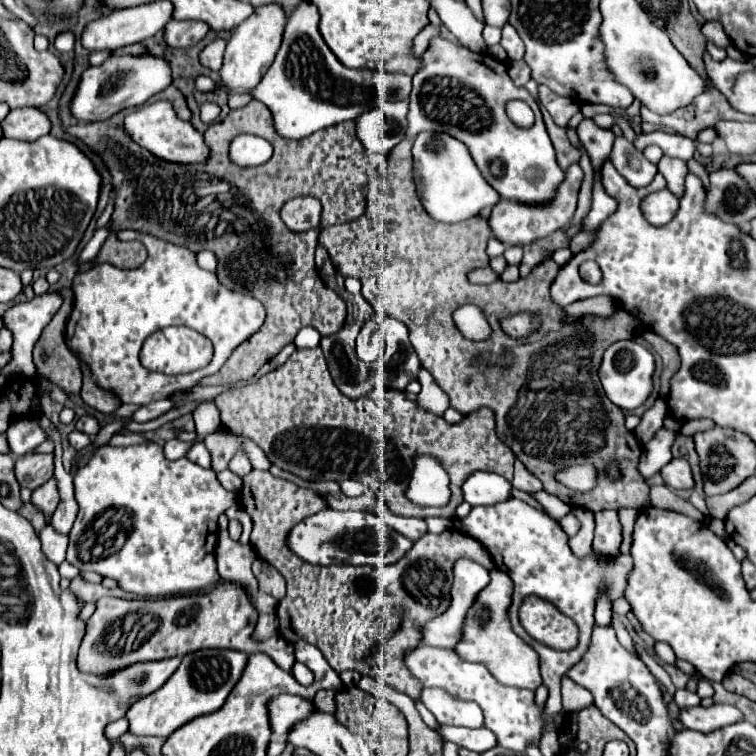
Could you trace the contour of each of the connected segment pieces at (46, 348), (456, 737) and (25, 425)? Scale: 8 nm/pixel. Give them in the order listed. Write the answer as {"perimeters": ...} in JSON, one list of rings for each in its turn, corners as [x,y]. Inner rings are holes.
{"perimeters":[[[[57,289],[59,295],[63,295],[63,307],[59,307],[59,311],[53,315],[51,323],[43,329],[39,341],[35,343],[33,349],[33,361],[37,367],[39,375],[45,375],[49,381],[53,381],[55,385],[59,385],[67,395],[79,393],[81,391],[81,369],[79,369],[79,361],[75,359],[75,355],[69,351],[63,335],[65,335],[65,327],[67,327],[67,319],[71,315],[71,307],[73,307],[73,291],[71,289]],[[41,355],[47,355],[47,359],[43,359]]],[[[439,725],[437,733],[443,739],[449,739],[457,745],[463,745],[465,749],[471,749],[475,753],[483,753],[497,745],[497,737],[493,731],[479,727],[479,729],[461,729],[461,727],[449,727],[449,725]]],[[[31,415],[13,419],[5,435],[7,435],[13,455],[25,455],[47,439],[43,429],[35,423],[35,419]]]]}

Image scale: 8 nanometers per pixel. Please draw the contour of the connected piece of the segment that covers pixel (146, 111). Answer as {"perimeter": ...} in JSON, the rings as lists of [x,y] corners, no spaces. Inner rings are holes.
{"perimeter":[[[157,101],[153,105],[145,105],[143,109],[137,109],[125,117],[125,131],[145,149],[149,149],[153,155],[167,159],[167,161],[177,161],[177,163],[199,163],[205,161],[207,157],[207,147],[203,143],[203,135],[193,129],[191,123],[181,121],[169,101]]]}

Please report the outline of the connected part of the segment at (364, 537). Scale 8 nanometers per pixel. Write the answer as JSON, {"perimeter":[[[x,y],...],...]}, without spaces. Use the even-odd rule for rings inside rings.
{"perimeter":[[[323,509],[299,521],[287,533],[287,547],[311,565],[387,565],[399,561],[413,543],[389,529],[375,513]]]}

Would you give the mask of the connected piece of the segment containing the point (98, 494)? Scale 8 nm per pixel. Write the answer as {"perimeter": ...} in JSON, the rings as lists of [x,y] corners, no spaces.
{"perimeter":[[[147,443],[147,445],[133,445],[133,447],[113,447],[113,445],[103,445],[99,447],[93,457],[87,461],[85,467],[81,467],[75,473],[75,501],[79,503],[79,513],[73,523],[73,529],[69,533],[69,547],[67,547],[67,561],[81,571],[95,571],[103,577],[111,577],[119,583],[123,591],[135,593],[141,597],[169,597],[169,595],[185,595],[185,593],[195,593],[201,589],[207,589],[219,581],[217,565],[215,565],[215,545],[217,545],[217,517],[231,505],[237,503],[237,495],[227,491],[219,479],[217,473],[211,469],[203,469],[189,459],[177,459],[169,461],[163,455],[163,447],[157,443]]]}

